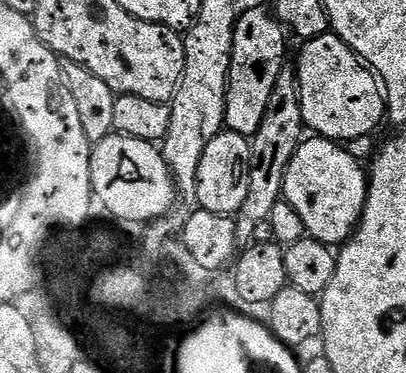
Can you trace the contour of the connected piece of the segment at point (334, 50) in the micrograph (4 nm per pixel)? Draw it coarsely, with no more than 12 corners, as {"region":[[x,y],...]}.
{"region":[[325,34],[296,60],[305,129],[372,136],[386,100],[371,68]]}

